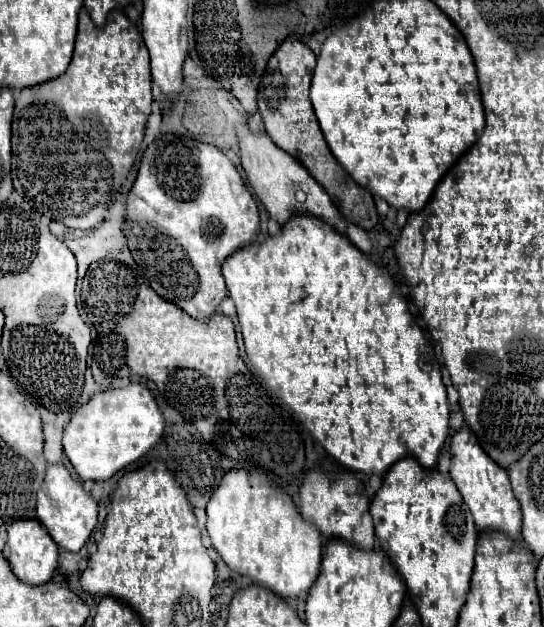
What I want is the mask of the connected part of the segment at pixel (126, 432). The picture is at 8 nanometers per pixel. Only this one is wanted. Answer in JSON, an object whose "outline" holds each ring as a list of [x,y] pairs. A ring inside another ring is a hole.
{"outline":[[[132,382],[126,388],[114,388],[108,392],[94,394],[90,398],[90,402],[84,404],[72,416],[70,424],[64,430],[64,452],[82,482],[86,482],[86,480],[102,482],[102,480],[110,480],[118,470],[144,458],[158,444],[158,440],[162,438],[162,432],[164,432],[164,416],[156,406],[154,396],[150,394],[150,390],[146,386]]]}

